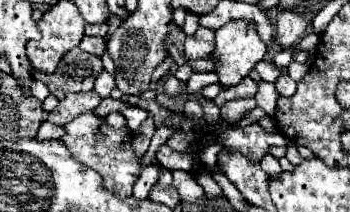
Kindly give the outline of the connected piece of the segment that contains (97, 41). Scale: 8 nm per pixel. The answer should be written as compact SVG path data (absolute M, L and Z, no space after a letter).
M83 37L79 43L79 49L101 57L105 53L105 39L103 37Z

